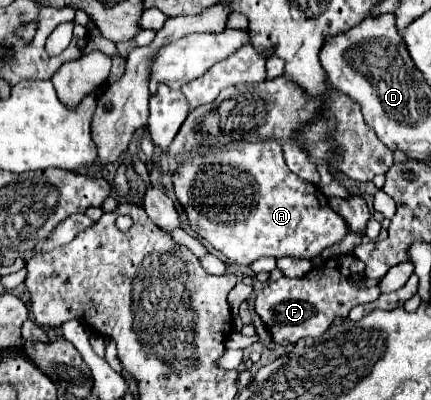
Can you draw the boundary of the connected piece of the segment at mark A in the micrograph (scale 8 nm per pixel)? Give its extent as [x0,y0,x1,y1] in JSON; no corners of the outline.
[174,139,350,265]

